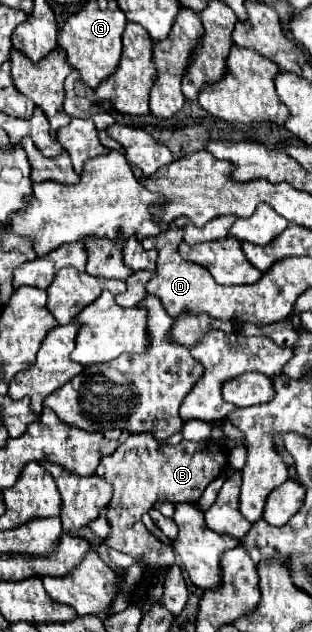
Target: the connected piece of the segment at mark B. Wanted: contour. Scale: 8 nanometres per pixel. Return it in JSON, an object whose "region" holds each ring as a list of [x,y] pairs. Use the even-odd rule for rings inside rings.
{"region":[[[131,434],[113,454],[103,458],[101,464],[105,466],[105,480],[113,486],[113,498],[107,506],[107,520],[111,524],[107,546],[133,556],[153,570],[161,570],[173,566],[175,554],[161,540],[151,540],[151,532],[141,524],[141,514],[159,500],[173,504],[197,502],[203,490],[229,466],[229,448],[215,440],[181,440],[177,446],[161,446],[151,434]]]}

